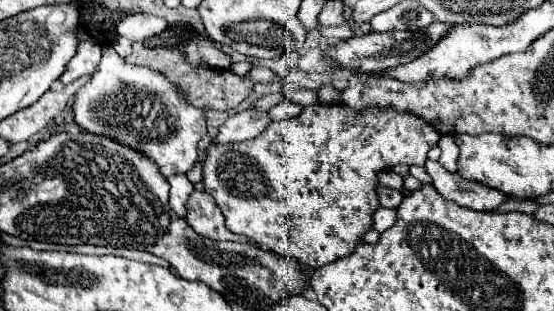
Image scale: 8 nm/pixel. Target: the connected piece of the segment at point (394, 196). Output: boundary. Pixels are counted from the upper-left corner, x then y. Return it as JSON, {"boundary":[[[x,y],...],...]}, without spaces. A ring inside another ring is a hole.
{"boundary":[[[381,185],[377,187],[377,197],[379,197],[379,203],[381,203],[381,207],[393,207],[393,209],[397,209],[399,207],[399,203],[403,201],[403,193],[401,191],[395,191],[395,189],[383,189]]]}

